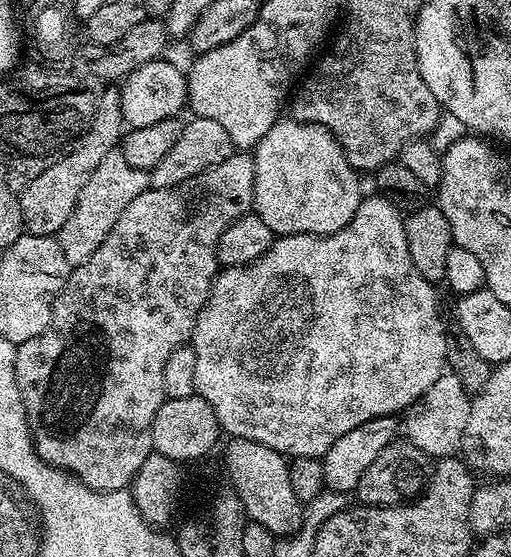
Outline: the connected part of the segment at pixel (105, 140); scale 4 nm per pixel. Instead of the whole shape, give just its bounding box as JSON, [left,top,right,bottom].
[17,85,125,236]

